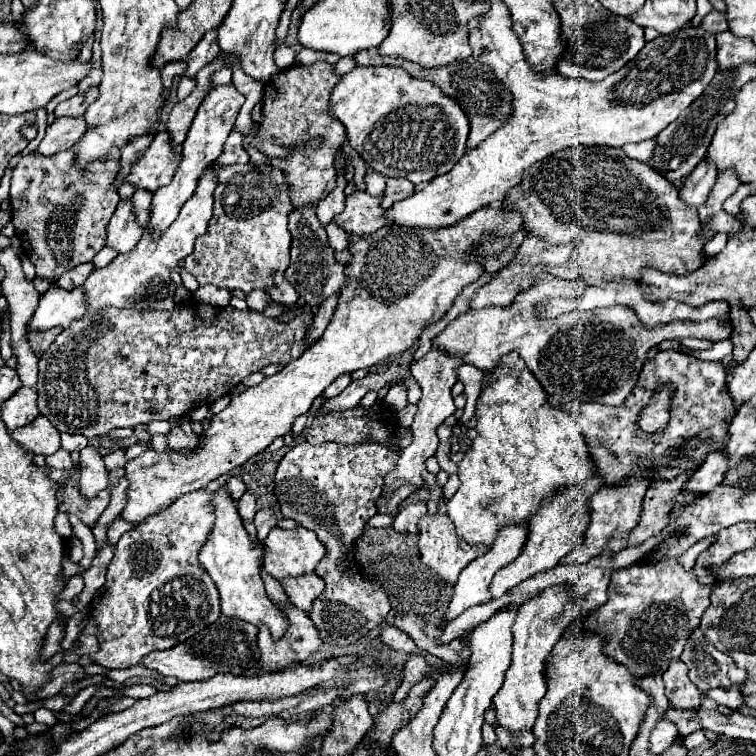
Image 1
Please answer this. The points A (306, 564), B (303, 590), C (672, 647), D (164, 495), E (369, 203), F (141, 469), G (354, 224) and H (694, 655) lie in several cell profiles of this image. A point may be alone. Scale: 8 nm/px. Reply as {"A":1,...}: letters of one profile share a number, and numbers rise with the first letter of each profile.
{"A":1,"B":2,"C":3,"D":4,"E":5,"F":4,"G":5,"H":6}

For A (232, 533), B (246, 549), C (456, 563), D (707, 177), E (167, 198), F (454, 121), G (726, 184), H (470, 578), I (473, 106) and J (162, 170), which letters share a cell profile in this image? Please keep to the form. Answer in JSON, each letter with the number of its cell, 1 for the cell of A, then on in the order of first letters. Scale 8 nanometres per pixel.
{"A":1,"B":1,"C":2,"D":3,"E":4,"F":5,"G":6,"H":7,"I":8,"J":9}

